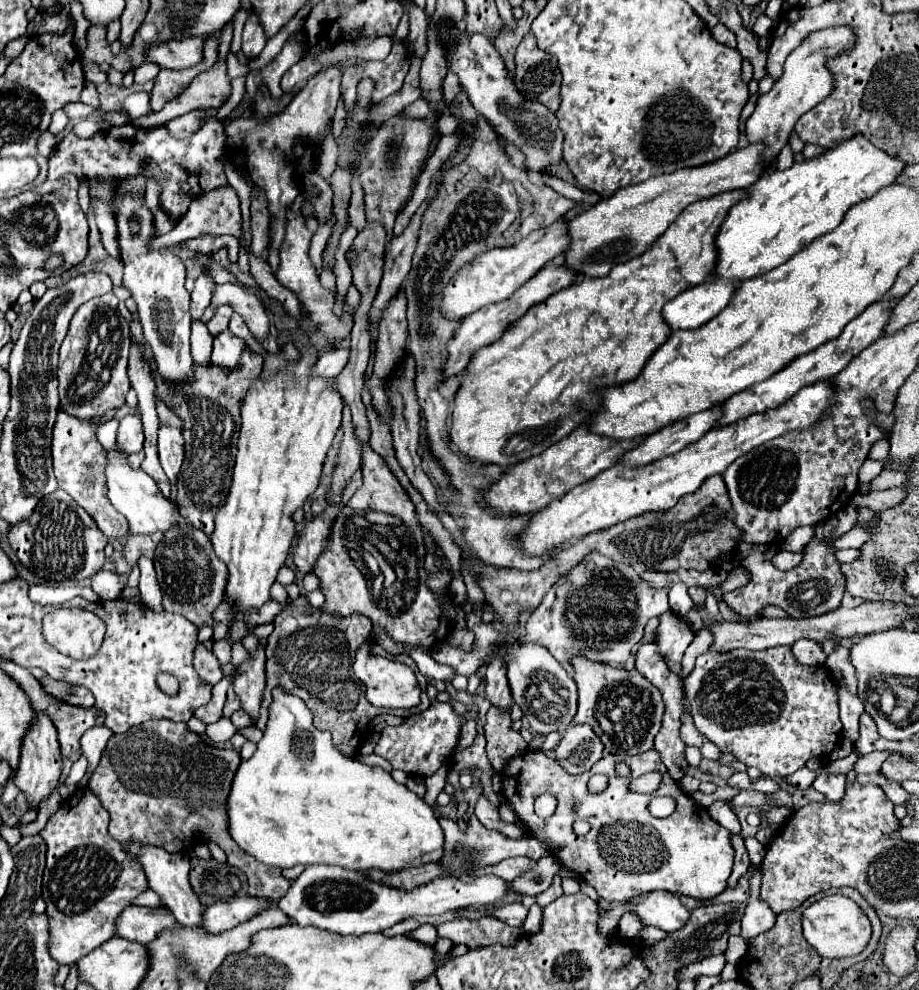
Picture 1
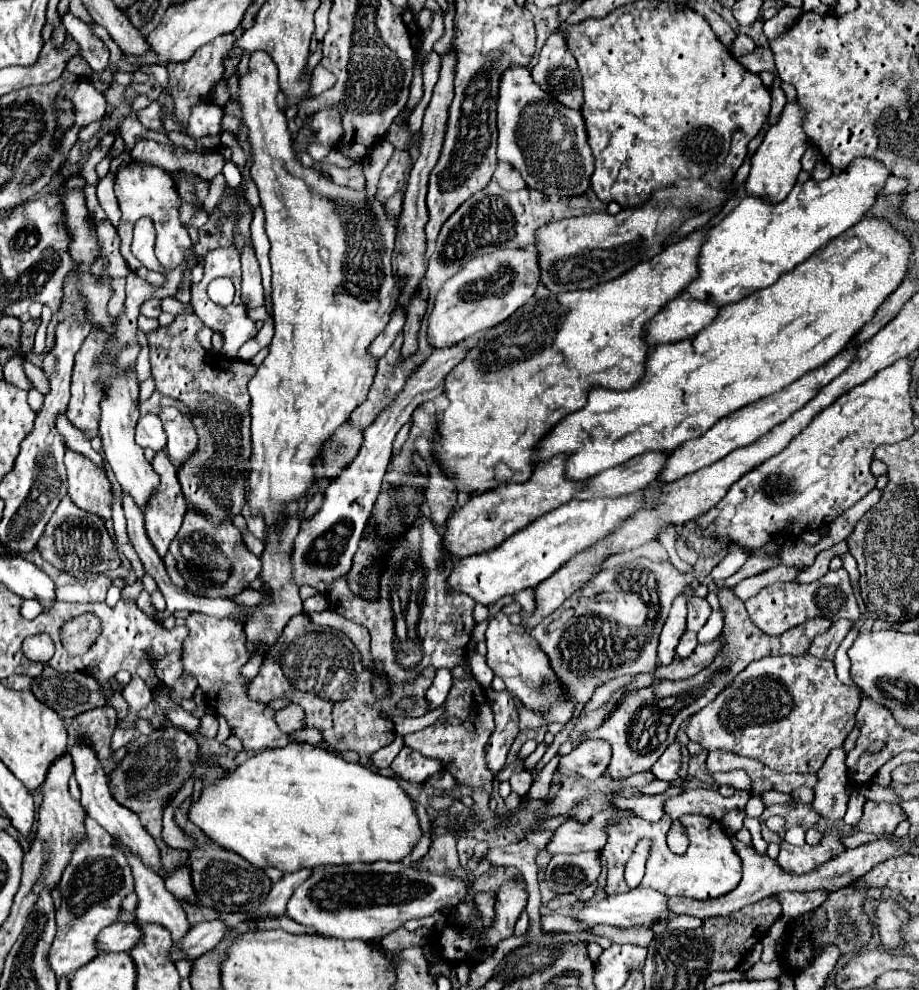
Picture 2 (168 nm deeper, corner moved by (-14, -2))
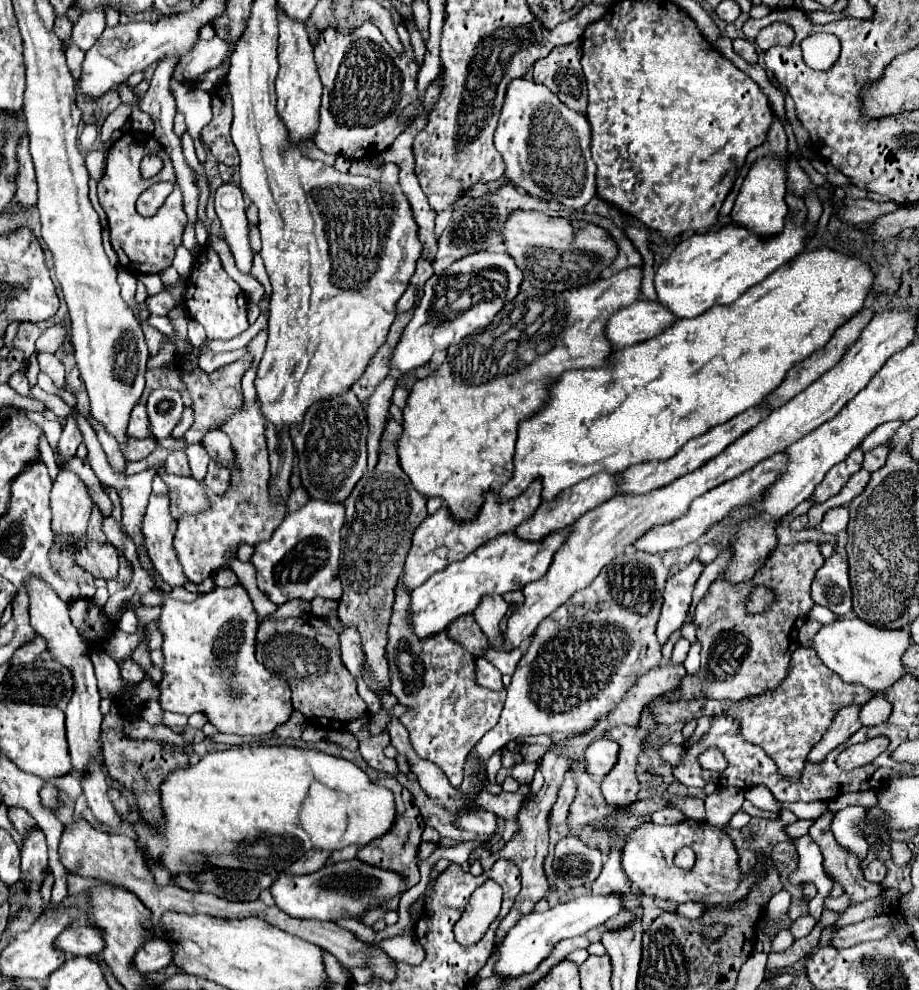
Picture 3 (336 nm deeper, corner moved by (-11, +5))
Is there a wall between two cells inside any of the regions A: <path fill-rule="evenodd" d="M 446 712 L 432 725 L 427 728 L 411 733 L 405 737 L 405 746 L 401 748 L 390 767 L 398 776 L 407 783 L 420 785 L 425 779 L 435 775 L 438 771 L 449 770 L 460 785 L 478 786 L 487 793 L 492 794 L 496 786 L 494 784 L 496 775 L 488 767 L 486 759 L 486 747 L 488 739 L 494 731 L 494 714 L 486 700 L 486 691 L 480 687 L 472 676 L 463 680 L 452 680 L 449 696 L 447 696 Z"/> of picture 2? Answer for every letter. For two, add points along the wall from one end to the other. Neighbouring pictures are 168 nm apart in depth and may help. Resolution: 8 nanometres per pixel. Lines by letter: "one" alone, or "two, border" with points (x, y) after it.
A: two, border (405, 745), (427, 756), (438, 758), (444, 768)

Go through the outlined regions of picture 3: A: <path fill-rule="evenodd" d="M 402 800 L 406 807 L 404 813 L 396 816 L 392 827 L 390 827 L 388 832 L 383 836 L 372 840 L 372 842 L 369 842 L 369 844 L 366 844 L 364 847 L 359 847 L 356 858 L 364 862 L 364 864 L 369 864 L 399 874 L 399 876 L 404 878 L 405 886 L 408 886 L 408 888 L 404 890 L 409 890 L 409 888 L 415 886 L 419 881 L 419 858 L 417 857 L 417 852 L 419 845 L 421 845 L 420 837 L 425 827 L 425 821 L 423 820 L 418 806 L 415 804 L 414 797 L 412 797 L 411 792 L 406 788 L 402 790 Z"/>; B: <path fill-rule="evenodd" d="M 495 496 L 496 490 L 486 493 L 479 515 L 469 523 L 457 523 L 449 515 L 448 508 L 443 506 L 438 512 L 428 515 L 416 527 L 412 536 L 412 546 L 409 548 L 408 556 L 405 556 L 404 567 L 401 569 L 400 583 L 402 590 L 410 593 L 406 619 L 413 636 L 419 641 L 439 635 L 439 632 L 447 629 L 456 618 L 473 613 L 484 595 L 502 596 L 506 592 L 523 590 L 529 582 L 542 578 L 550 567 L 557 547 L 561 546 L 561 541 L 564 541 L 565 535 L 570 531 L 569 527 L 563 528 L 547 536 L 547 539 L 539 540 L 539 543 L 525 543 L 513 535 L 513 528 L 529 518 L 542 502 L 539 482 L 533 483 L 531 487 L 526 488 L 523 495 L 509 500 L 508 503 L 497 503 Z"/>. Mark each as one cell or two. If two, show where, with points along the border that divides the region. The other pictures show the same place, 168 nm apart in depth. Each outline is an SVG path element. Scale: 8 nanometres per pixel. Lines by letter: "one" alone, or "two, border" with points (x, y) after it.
A: one
B: two, border (512, 533), (500, 533), (491, 537), (464, 557), (431, 575), (410, 593)

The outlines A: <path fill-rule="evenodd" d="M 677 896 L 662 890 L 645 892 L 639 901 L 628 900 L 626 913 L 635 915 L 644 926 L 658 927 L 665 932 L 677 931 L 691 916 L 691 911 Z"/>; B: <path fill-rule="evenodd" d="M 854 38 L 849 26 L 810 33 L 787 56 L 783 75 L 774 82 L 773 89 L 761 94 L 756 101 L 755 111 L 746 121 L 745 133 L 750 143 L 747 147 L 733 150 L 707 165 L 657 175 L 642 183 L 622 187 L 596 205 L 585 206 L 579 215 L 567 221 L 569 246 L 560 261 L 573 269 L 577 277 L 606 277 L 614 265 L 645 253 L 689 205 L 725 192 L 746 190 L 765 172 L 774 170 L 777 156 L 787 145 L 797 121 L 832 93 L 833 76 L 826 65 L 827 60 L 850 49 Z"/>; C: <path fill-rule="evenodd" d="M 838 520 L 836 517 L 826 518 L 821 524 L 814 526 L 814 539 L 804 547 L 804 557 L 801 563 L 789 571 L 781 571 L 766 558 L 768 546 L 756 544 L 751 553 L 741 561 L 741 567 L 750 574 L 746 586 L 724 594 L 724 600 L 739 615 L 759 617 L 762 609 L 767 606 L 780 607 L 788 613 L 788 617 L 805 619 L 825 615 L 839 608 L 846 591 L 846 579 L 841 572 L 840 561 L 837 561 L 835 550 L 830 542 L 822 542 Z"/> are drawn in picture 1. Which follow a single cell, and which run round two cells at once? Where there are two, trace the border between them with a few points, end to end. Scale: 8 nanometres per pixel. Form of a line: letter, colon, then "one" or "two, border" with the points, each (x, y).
A: one
B: two, border (750, 144), (759, 143), (762, 146), (760, 165), (765, 171)
C: one

